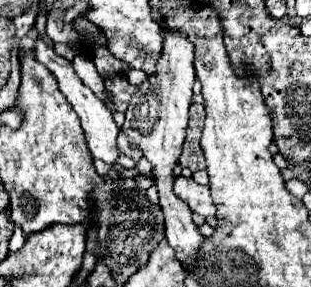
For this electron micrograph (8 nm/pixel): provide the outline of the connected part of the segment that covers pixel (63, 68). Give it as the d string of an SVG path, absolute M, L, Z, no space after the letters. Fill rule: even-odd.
M39 40L39 42L35 44L35 58L37 58L47 70L51 70L51 74L53 74L53 76L57 78L57 82L59 82L61 94L69 100L69 104L71 104L73 110L77 112L77 116L79 116L79 120L81 120L81 128L83 128L83 132L85 132L85 140L87 140L87 148L89 148L91 156L93 156L95 160L103 160L105 164L115 164L115 162L119 160L121 152L119 152L119 148L117 148L117 134L119 134L119 128L117 128L117 124L115 124L115 120L113 120L113 114L109 114L109 112L105 110L103 102L81 82L81 78L77 78L77 74L75 74L75 70L73 70L73 64L53 52L53 46L47 46L47 44L43 44L43 40Z

